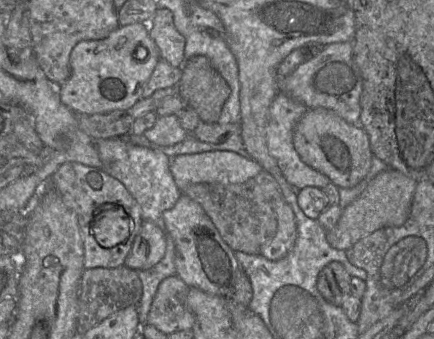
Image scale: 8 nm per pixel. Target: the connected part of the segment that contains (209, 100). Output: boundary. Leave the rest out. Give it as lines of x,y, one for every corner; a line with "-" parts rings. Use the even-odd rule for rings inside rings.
202,55
186,61
181,71
177,95
197,113
201,122
217,123
223,105
230,96
225,79

